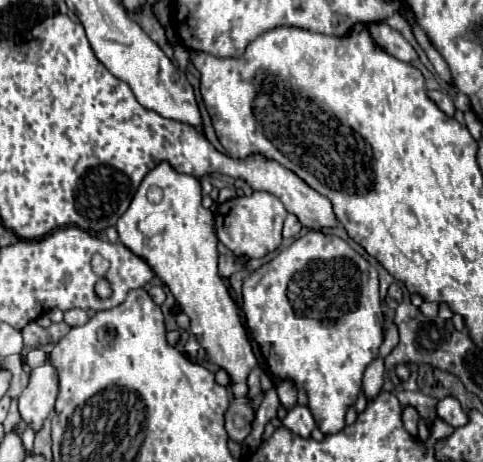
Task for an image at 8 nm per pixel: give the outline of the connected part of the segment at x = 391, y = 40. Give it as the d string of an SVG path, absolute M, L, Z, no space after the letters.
M385 22L371 24L369 30L371 30L371 36L375 38L375 42L377 42L385 52L389 52L391 56L395 56L397 60L403 60L403 62L419 60L415 48L403 38L403 34L399 34L397 30L391 30Z

